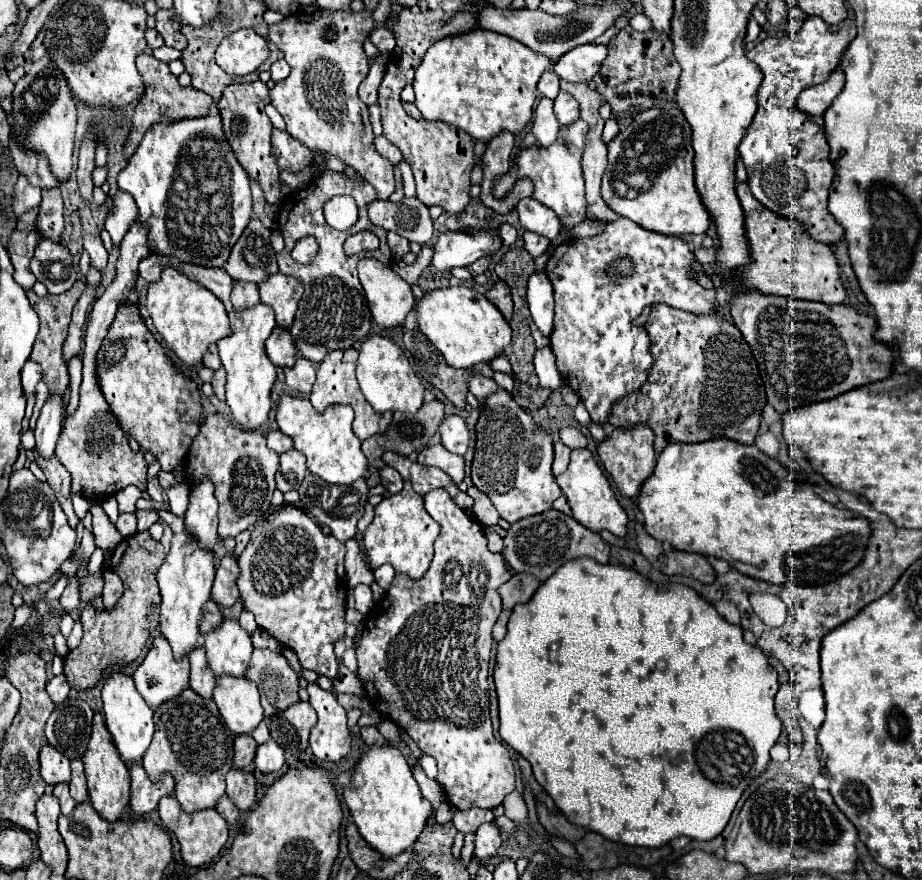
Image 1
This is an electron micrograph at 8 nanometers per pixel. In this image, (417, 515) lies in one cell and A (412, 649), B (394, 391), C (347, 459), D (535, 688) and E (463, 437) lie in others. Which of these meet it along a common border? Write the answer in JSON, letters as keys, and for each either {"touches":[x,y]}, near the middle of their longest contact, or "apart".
{"A":{"touches":[432,544]},"B":"apart","C":"apart","D":"apart","E":"apart"}

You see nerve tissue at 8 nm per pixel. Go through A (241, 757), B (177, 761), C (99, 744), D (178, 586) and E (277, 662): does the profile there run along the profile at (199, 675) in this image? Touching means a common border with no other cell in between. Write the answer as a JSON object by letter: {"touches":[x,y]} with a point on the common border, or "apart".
{"A":"apart","B":{"touches":[199,694]},"C":"apart","D":{"touches":[193,650]},"E":"apart"}

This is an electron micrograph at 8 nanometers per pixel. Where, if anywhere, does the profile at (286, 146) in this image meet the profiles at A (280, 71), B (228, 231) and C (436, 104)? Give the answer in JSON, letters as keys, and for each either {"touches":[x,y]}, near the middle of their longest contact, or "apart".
{"A":"apart","B":"apart","C":"apart"}

